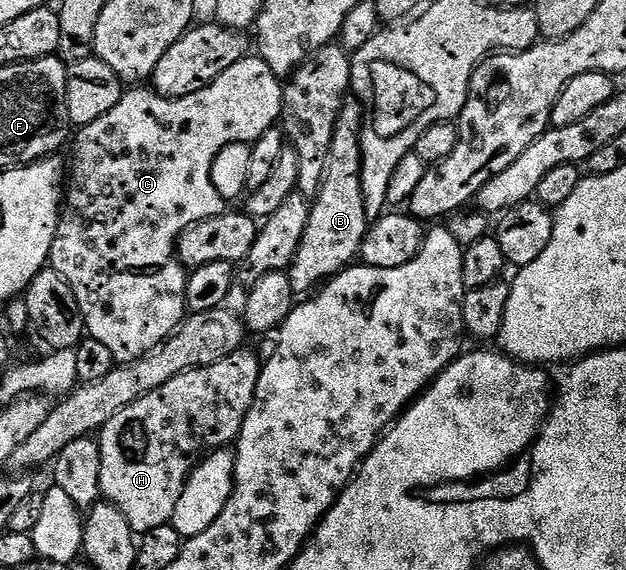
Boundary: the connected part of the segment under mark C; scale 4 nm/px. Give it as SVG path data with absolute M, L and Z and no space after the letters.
M246 55L242 61L227 67L223 75L216 77L210 85L195 91L191 95L182 97L161 97L153 92L149 87L133 87L130 91L122 92L119 103L107 111L107 115L102 115L95 119L95 123L87 123L76 130L72 138L73 145L73 165L67 169L67 188L63 193L63 204L61 207L61 217L57 221L55 239L51 243L49 252L49 265L75 291L75 299L79 303L79 311L85 320L85 327L88 336L99 339L111 351L114 362L124 363L139 359L159 343L163 343L167 338L176 333L181 322L187 316L185 308L185 282L187 280L187 270L180 261L177 260L177 241L195 223L203 219L211 219L215 215L226 212L227 202L215 191L215 183L211 183L211 167L223 151L231 143L252 143L261 138L267 130L274 128L281 119L281 104L283 103L283 81L267 67L267 63L259 55Z

